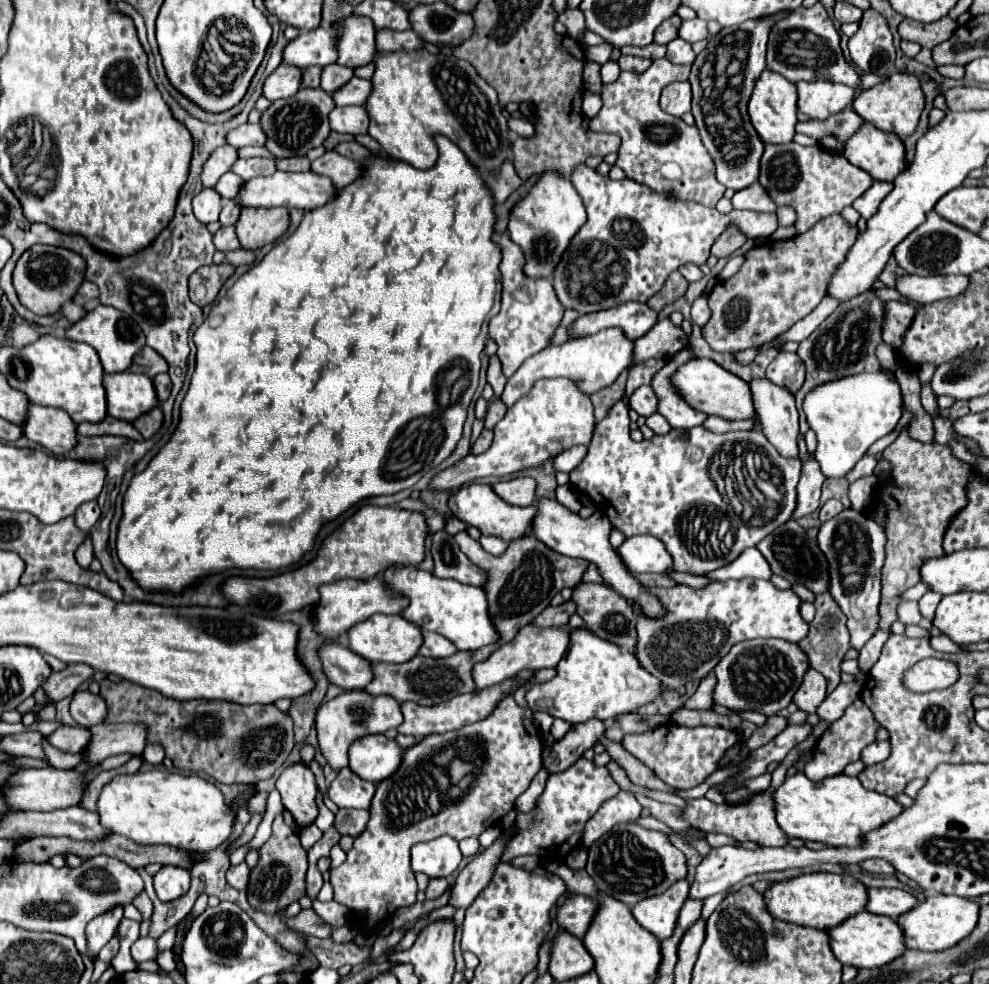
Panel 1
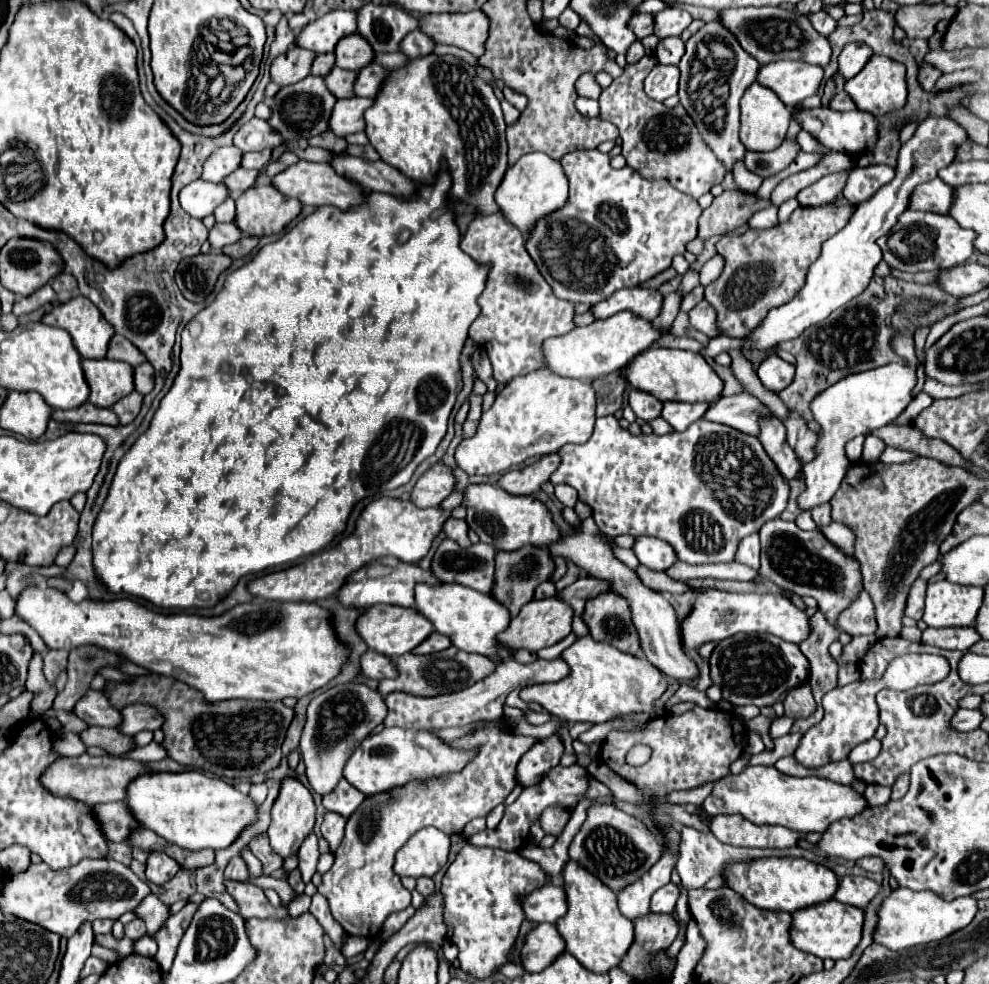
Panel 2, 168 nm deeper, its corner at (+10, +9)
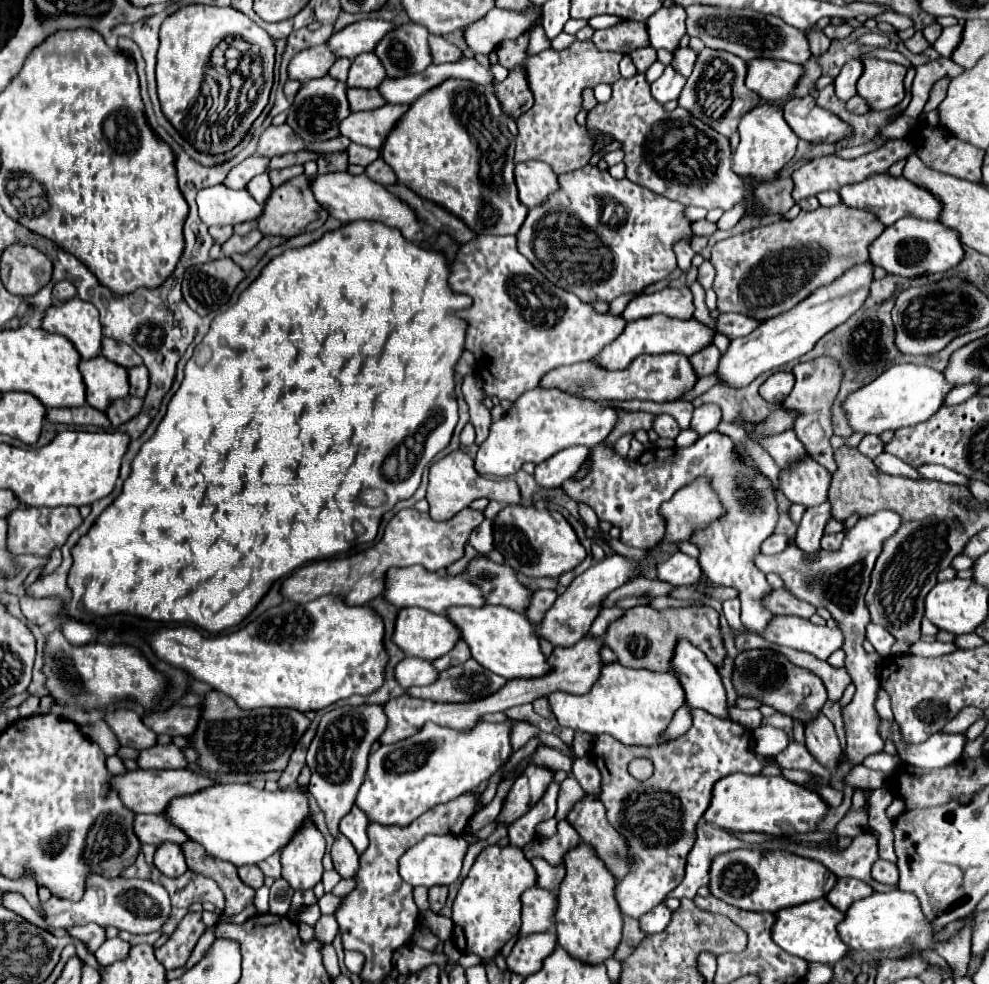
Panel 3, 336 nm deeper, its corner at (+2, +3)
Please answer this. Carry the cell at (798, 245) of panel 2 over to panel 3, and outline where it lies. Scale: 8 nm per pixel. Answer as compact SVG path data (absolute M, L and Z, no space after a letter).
M838 203L810 213L802 211L792 221L784 219L718 241L710 257L716 269L714 291L718 295L718 311L742 313L754 319L780 315L812 295L814 289L844 275L852 265L866 261L870 243L884 229L874 213Z

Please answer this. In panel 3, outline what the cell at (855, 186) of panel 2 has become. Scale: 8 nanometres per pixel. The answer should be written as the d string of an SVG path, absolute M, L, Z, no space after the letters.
M888 173L868 177L864 181L860 181L860 183L854 183L854 185L846 185L846 187L842 187L838 191L838 195L840 195L842 203L874 213L886 227L896 223L902 217L908 217L908 215L934 221L934 219L938 219L938 215L942 211L942 203L938 203L938 199L934 195L930 195L926 189L910 183L904 177L898 177L898 179L890 177Z

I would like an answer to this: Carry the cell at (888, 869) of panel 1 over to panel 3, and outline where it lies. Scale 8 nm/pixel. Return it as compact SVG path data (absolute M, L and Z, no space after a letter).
M878 859L878 861L872 865L872 877L874 877L878 883L896 885L896 883L898 883L898 867L896 867L896 863Z

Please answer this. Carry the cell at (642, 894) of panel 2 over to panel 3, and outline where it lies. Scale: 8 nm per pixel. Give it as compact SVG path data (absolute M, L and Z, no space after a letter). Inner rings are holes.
M692 709L692 729L684 733L682 737L668 741L662 747L626 747L618 743L610 735L598 735L594 739L594 747L590 751L590 759L598 767L602 781L600 781L600 793L598 799L606 807L606 819L610 825L614 825L620 835L626 839L628 845L628 857L630 857L630 871L626 873L624 879L620 879L614 887L614 897L620 905L620 911L628 917L638 919L640 915L648 913L654 909L658 903L666 899L666 895L682 881L684 877L684 865L686 857L690 853L690 847L694 847L696 839L696 823L704 815L704 811L710 805L710 795L712 787L718 779L730 775L730 773L760 773L762 771L762 761L754 755L750 749L750 731L744 729L742 725L726 719L718 719L702 709ZM636 757L646 757L654 765L654 773L646 781L636 781L628 773L628 763Z

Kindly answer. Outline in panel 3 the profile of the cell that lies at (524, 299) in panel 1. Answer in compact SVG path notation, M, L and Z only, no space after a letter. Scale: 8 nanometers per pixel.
M478 235L474 241L462 245L450 267L448 283L454 293L472 297L472 305L460 313L460 317L464 315L468 323L464 349L472 351L478 365L486 367L492 377L492 381L482 383L482 391L486 397L498 397L508 401L518 399L524 391L538 387L546 371L594 359L608 343L612 343L624 331L628 323L626 319L622 319L622 315L614 315L610 311L598 313L594 305L584 303L574 293L562 291L560 287L552 285L528 263L526 257L518 253L516 239L512 235Z

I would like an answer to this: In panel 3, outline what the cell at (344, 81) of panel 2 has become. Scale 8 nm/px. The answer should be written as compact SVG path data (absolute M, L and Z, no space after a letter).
M348 89L348 101L352 111L370 111L386 105L378 89Z

